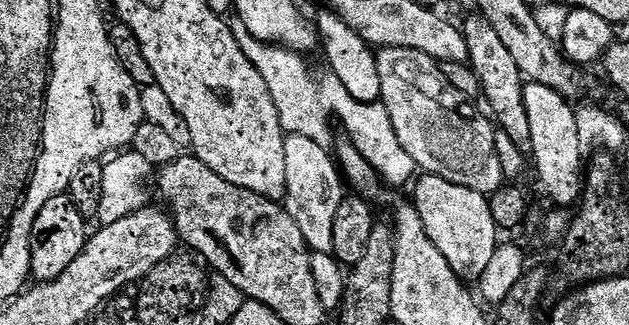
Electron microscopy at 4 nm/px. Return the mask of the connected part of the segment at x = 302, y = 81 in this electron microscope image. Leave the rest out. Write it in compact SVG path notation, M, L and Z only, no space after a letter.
M236 17L229 20L229 25L244 57L248 57L248 61L256 65L256 73L264 77L264 85L268 85L268 93L272 93L272 105L276 105L276 113L286 135L300 134L316 141L321 147L329 148L330 118L335 115L342 122L343 129L350 134L347 135L349 142L354 143L356 149L370 162L383 184L391 183L394 187L402 187L415 178L416 168L412 157L404 153L396 137L396 129L392 129L392 117L388 117L388 109L381 101L356 101L356 97L348 97L348 89L340 85L335 75L326 73L323 74L323 79L317 79L299 52L287 51L273 43L261 43L259 39L252 37L252 33L248 33L248 29L244 29L244 21Z

